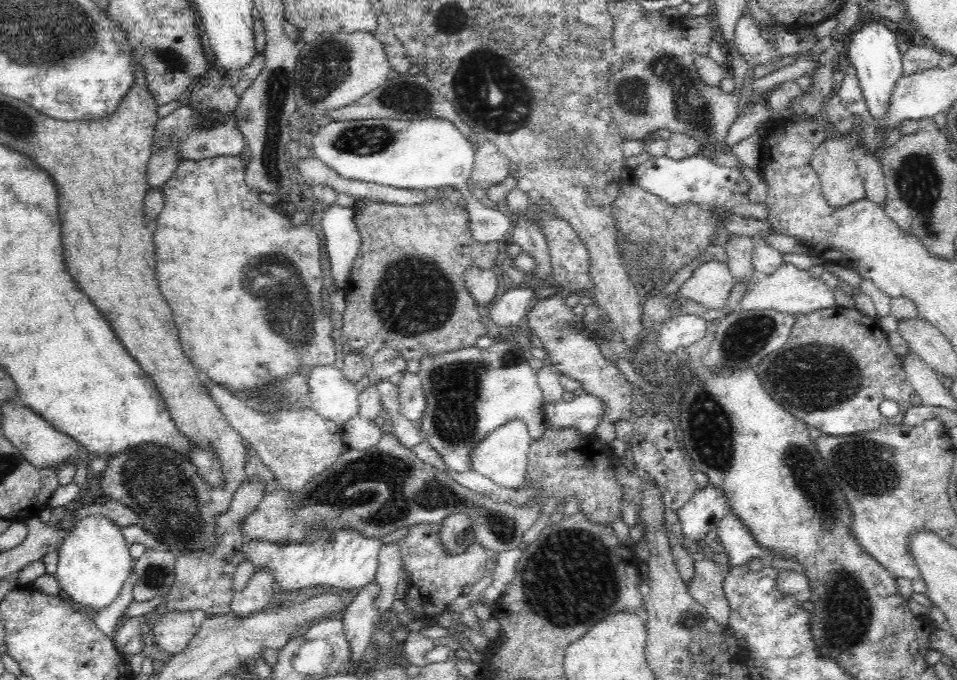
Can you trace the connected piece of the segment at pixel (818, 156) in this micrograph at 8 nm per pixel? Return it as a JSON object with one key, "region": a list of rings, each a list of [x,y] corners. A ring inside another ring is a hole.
{"region":[[[828,137],[811,156],[812,168],[821,180],[821,189],[828,205],[844,207],[850,203],[865,198],[865,186],[862,176],[856,167],[854,146],[846,144],[844,140]]]}

